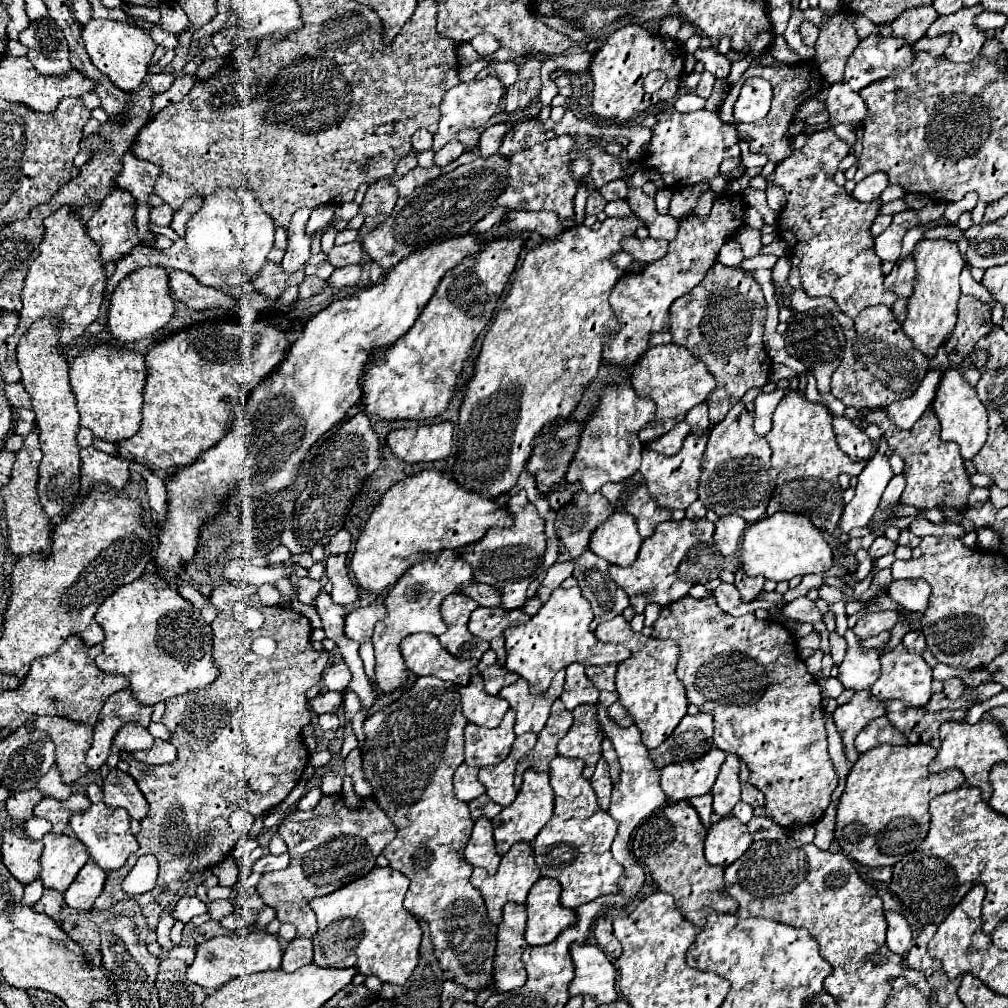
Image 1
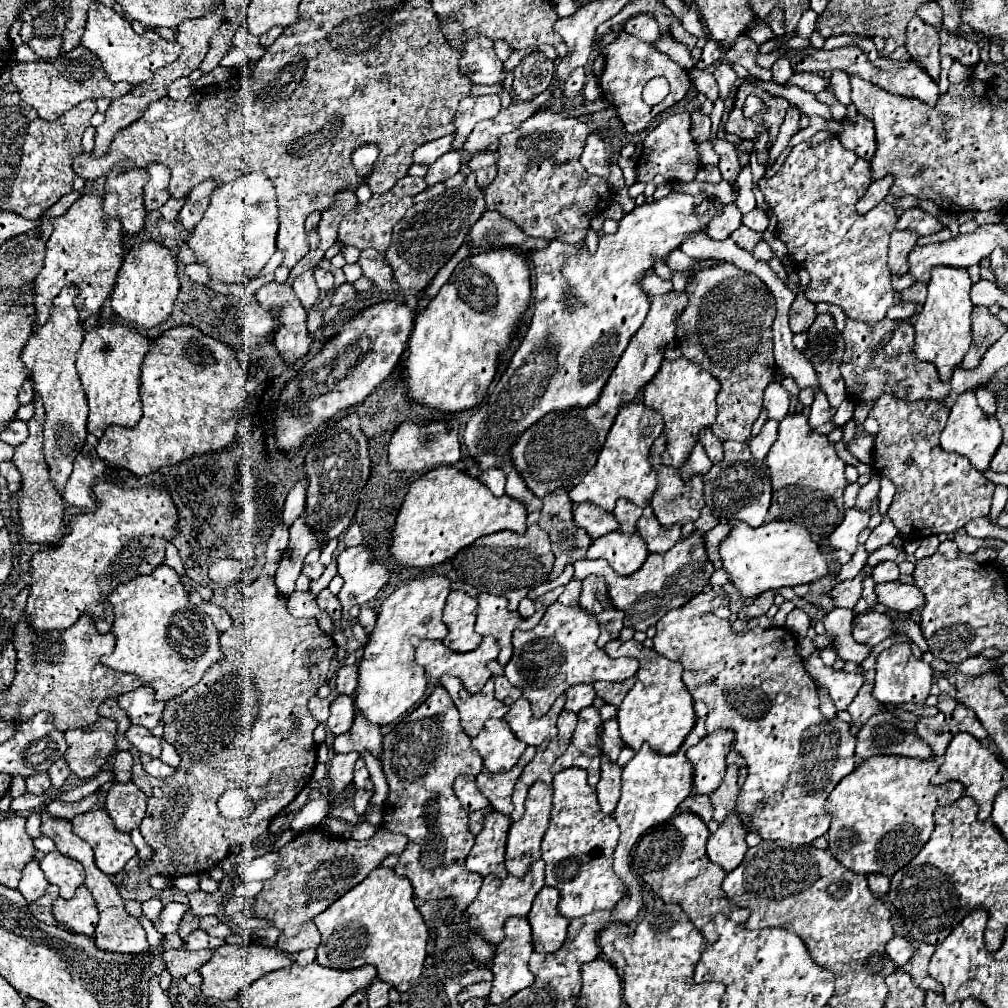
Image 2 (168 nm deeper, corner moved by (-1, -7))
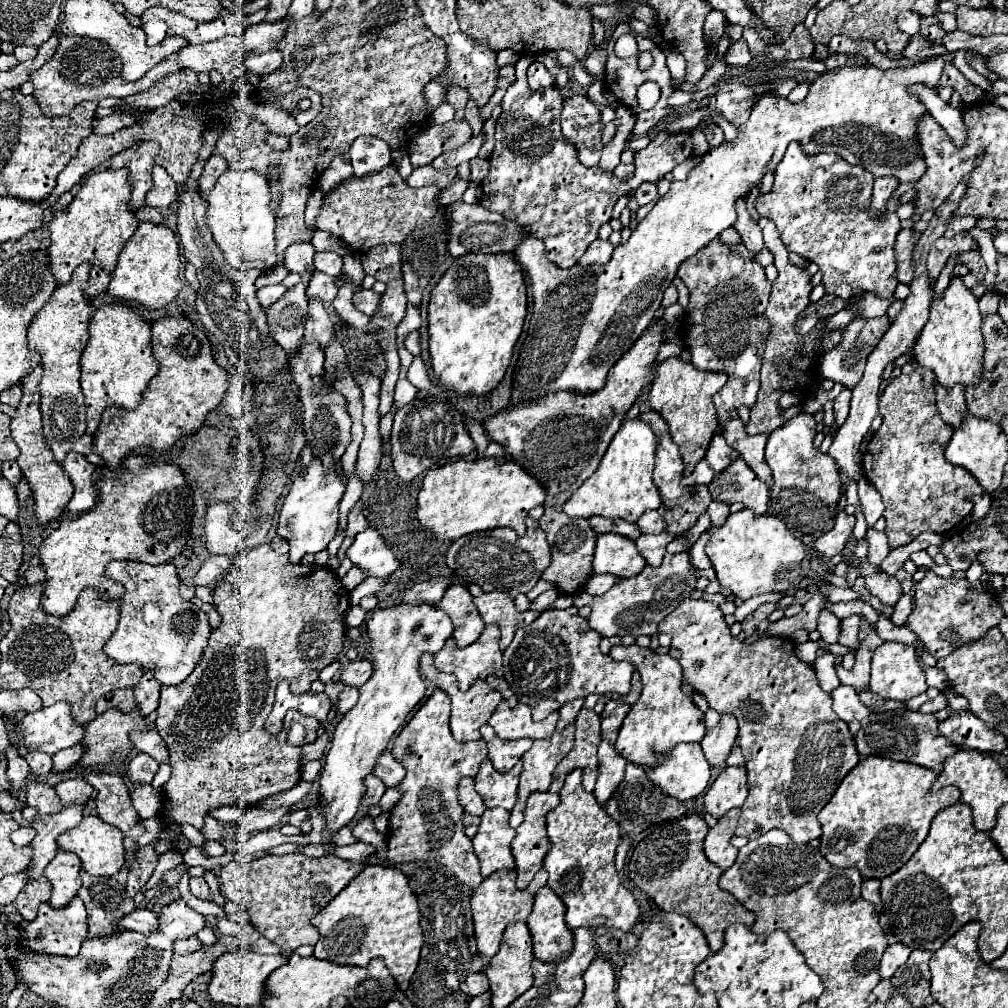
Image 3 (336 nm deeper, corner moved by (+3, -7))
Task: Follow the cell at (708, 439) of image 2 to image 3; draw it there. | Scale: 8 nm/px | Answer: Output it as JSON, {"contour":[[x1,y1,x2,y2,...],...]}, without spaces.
{"contour":[[716,434,714,440,710,442,708,452,706,452,706,460,714,468,714,472,718,472,718,474,724,472,738,458,740,458,740,454,734,448,730,448,720,434]]}

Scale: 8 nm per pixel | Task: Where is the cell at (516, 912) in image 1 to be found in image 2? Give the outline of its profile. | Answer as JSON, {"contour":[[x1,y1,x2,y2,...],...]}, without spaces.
{"contour":[[508,918,504,924,506,938,496,946,496,958,492,964,494,980,492,980,492,992,488,1000,492,1004,500,1004,520,992,522,988,528,988,534,982,534,974,528,970,528,958,532,954,532,930,526,918]]}

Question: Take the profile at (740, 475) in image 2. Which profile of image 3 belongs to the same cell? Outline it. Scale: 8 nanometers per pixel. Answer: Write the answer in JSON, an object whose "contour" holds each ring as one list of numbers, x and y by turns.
{"contour":[[740,458,726,472,716,474,712,484,708,486,712,500,718,502,742,502,756,514,766,514,770,490,768,486,748,468,748,464]]}

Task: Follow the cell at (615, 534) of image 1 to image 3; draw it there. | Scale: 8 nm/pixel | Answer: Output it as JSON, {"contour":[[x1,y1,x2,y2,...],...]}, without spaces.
{"contour":[[602,534,596,542,594,572,612,574,616,578,632,578,642,572,646,560,636,550,632,540,614,534]]}

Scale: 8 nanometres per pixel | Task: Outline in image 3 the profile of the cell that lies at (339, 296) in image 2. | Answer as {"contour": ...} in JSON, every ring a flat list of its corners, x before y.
{"contour":[[362,290,352,300,354,300,354,306,368,316,376,316,380,310,380,296,374,290]]}

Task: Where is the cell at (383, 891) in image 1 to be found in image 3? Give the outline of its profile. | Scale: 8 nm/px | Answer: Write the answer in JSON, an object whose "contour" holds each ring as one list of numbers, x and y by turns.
{"contour":[[368,864,322,912,312,924,320,932,314,956,336,964,366,966,372,958,384,958,386,968,402,990,409,988,418,966,424,934,420,928,420,910,416,896,402,870,388,864]]}

